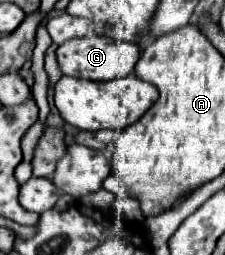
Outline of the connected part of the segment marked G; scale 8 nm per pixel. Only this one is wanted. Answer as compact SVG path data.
M108 36L76 38L76 40L70 40L70 42L64 42L56 50L56 60L58 60L60 72L64 76L84 78L84 80L116 80L116 78L126 78L134 70L138 58L140 58L140 46L138 44L112 40Z

